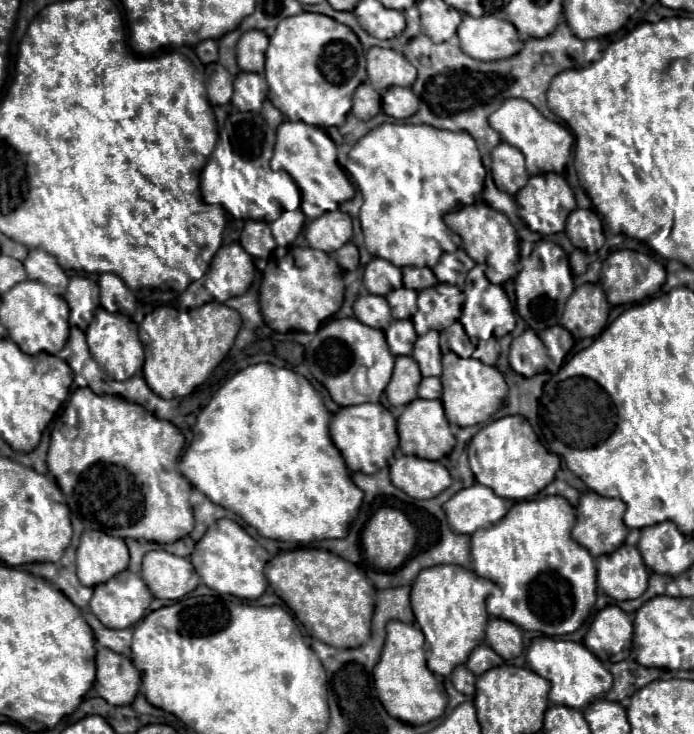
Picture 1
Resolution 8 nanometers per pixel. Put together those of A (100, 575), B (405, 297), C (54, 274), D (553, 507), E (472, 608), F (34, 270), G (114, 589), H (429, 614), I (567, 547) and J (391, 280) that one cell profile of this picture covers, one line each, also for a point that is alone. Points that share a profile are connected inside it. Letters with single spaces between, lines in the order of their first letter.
A
B
C F
D I
E H
G
J

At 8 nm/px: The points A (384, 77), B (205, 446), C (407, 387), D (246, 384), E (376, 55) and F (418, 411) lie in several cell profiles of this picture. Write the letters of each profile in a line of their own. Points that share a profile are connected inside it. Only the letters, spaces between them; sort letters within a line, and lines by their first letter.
A E
B D
C
F

